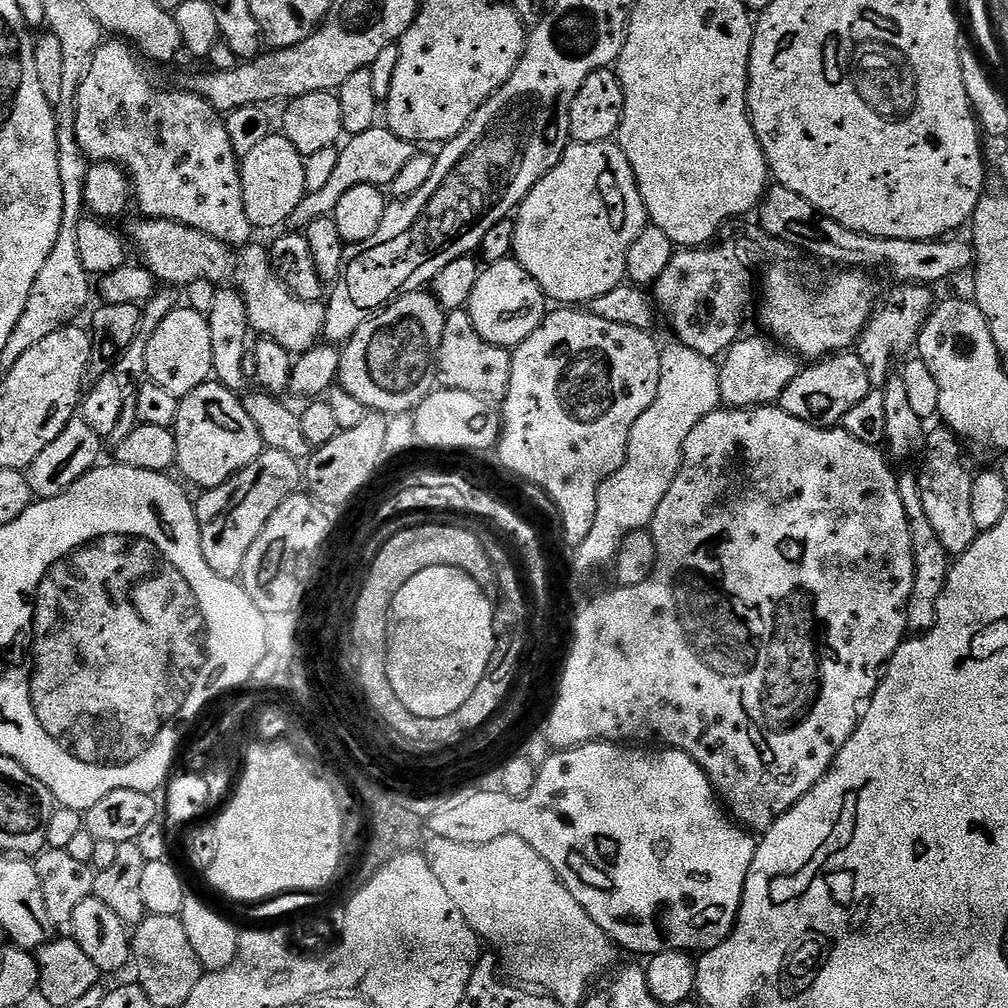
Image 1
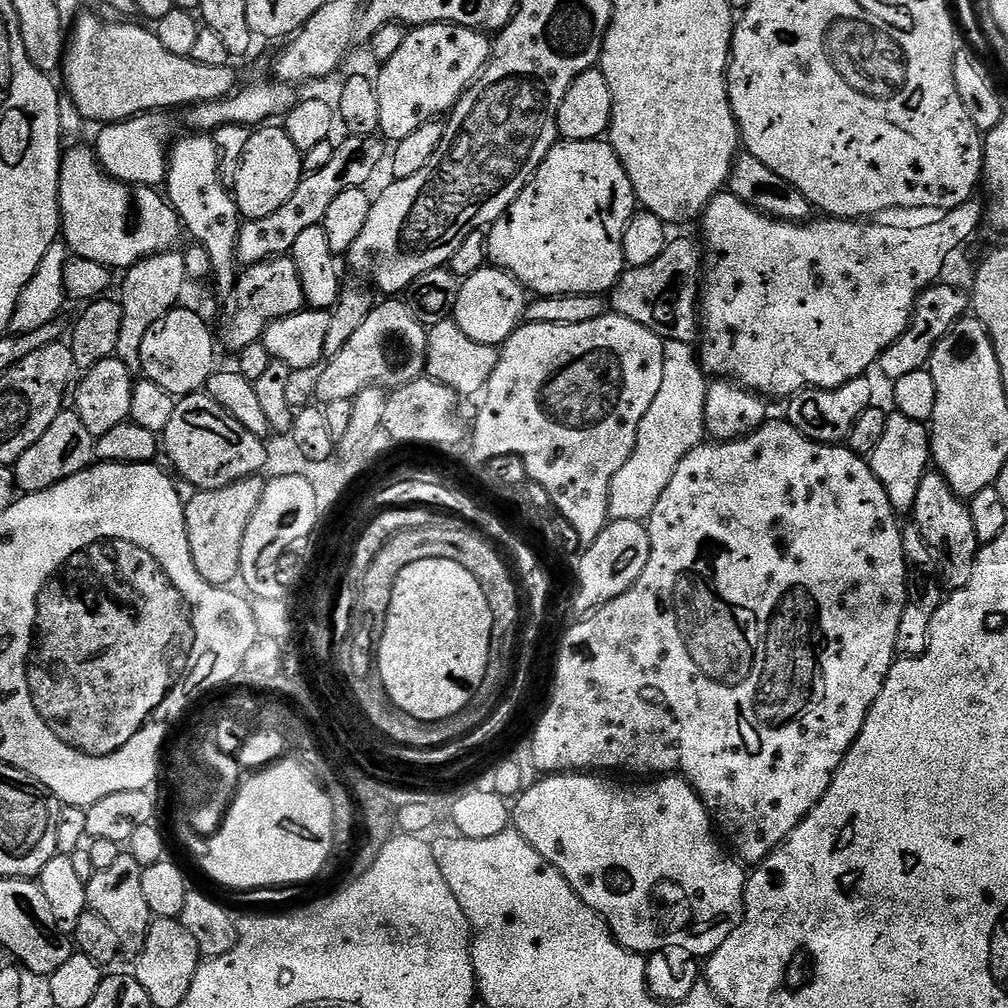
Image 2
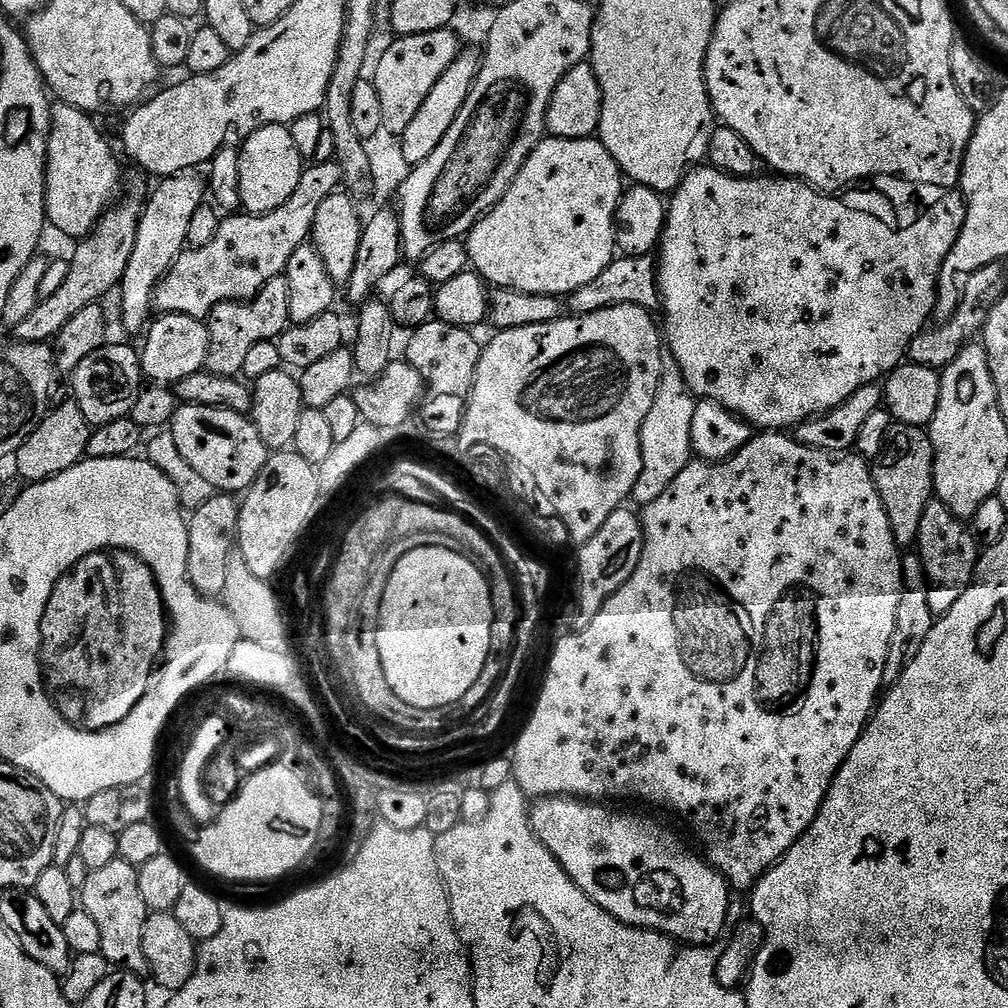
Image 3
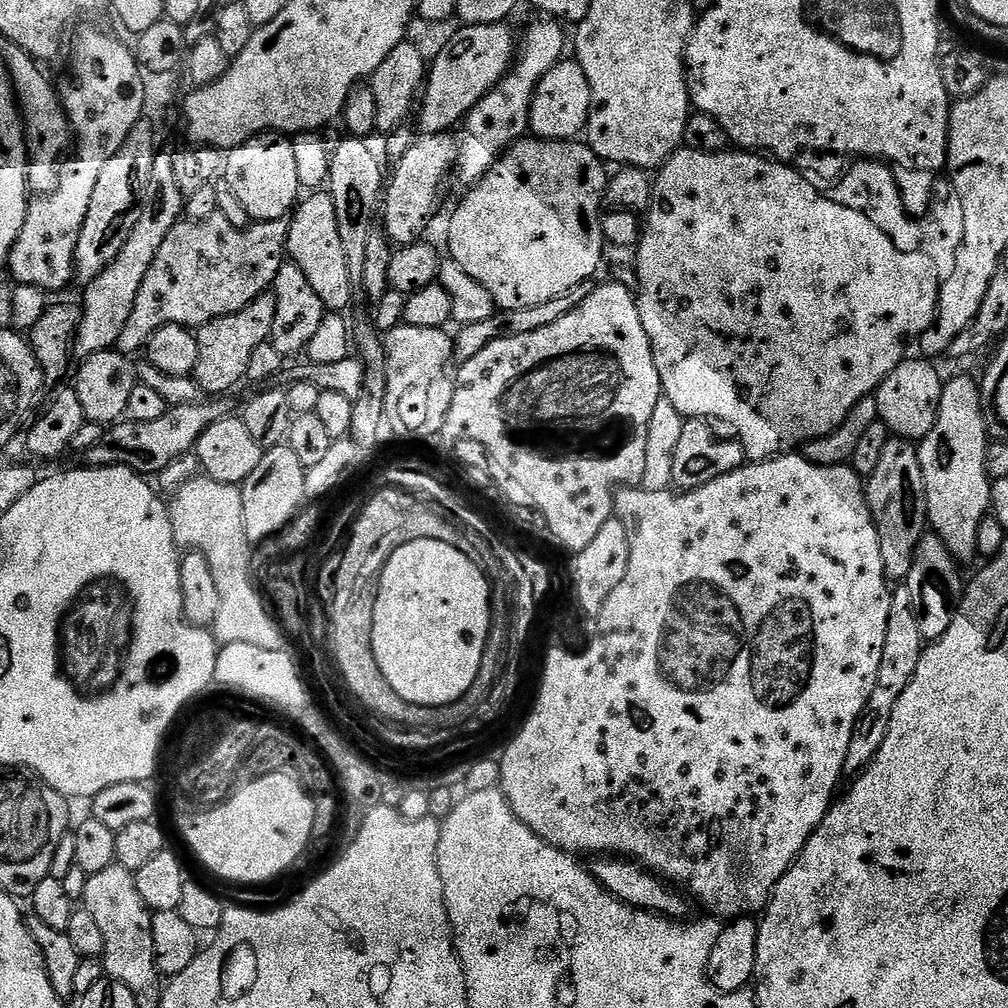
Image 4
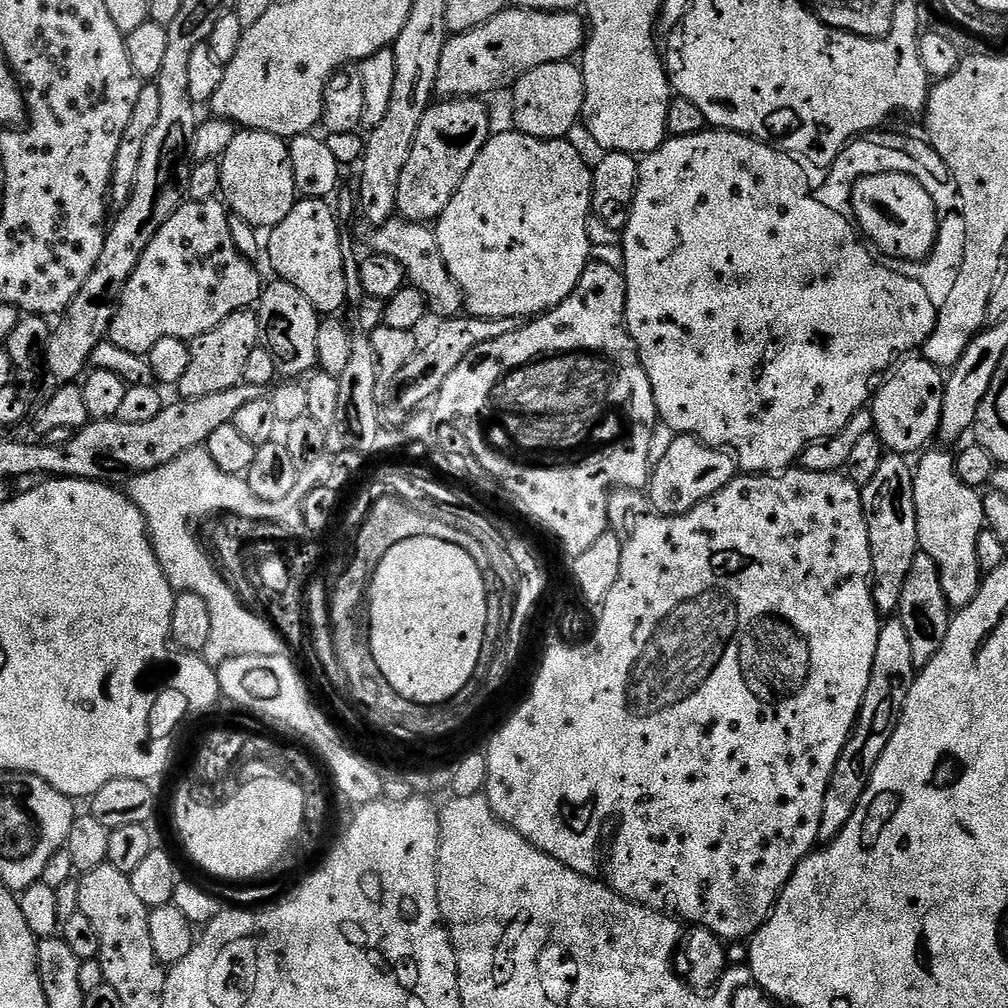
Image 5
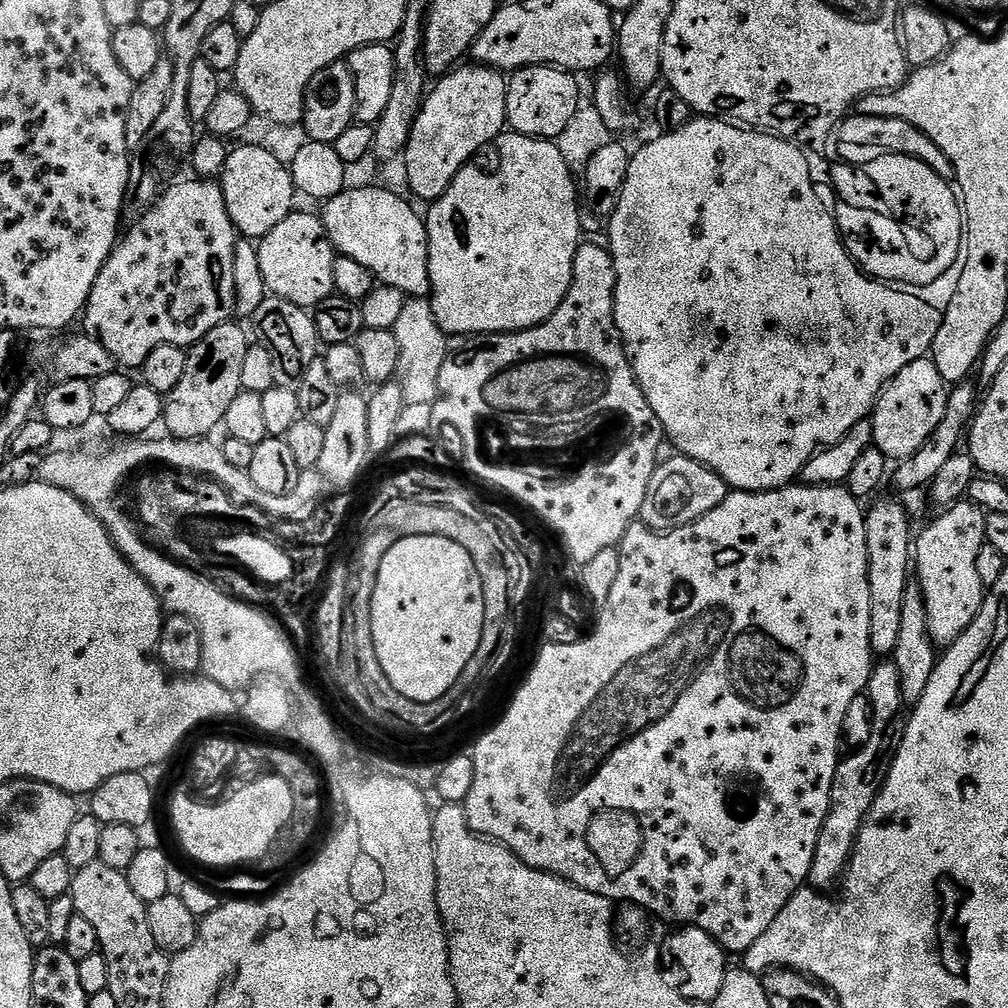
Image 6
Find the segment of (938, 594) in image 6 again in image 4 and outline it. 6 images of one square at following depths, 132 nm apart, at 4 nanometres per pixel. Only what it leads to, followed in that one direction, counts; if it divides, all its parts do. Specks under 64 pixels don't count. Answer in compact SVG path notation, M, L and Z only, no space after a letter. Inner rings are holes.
M968 376L949 379L942 390L934 430L919 441L918 451L926 490L928 524L931 531L946 542L950 554L958 562L977 559L978 522L989 515L992 507L992 480L986 470L989 443L981 385Z

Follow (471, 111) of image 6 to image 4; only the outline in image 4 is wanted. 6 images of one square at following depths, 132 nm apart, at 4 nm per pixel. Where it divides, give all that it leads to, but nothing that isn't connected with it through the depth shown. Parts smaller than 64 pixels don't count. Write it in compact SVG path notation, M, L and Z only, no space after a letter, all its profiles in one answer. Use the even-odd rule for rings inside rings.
M452 132L433 136L421 135L413 139L410 150L395 161L382 197L382 227L393 245L414 244L421 239L424 227L432 220L440 204L444 179L453 175L456 159L460 156L459 139Z

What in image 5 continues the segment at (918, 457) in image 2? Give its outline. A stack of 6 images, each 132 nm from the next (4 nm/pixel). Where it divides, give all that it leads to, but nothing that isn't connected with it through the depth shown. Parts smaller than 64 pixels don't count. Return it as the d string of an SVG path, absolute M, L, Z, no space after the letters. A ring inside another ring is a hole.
M900 454L885 455L878 474L862 488L864 517L870 534L872 597L876 611L881 614L892 614L899 609L906 574L910 574L910 566L914 566L914 558L920 551L918 518L914 510L914 468L904 460L907 459Z

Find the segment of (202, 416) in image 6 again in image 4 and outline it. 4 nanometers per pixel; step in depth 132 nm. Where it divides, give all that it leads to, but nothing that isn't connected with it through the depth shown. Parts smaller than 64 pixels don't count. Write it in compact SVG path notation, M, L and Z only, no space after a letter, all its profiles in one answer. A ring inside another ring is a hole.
M272 294L260 296L250 302L242 310L234 314L226 314L222 318L214 318L201 328L195 329L198 342L198 366L194 373L196 385L201 393L212 398L220 398L223 392L228 392L241 379L247 377L250 358L257 346L269 343L274 326L274 310L276 297Z

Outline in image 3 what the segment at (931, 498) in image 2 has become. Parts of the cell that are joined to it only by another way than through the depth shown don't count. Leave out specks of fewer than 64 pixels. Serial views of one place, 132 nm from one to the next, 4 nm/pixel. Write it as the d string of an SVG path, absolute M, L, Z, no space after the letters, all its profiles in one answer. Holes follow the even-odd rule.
M933 498L928 501L922 514L922 526L918 530L915 547L924 567L930 610L933 617L939 618L949 612L954 602L958 602L958 598L962 598L964 591L971 586L978 563L977 542L969 525L961 517L955 516L941 500Z

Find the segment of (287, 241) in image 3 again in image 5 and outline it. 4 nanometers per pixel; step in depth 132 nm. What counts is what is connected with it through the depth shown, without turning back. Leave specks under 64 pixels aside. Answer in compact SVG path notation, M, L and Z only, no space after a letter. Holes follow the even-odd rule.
M216 198L185 202L165 222L162 230L150 238L150 246L146 246L138 266L134 266L134 274L130 274L116 304L116 313L107 334L114 346L122 346L122 350L130 350L130 354L147 357L154 342L162 342L162 338L190 342L195 336L206 334L206 330L214 330L222 318L251 309L259 301L262 283L256 273L256 264L235 248L227 226L229 213L229 209Z

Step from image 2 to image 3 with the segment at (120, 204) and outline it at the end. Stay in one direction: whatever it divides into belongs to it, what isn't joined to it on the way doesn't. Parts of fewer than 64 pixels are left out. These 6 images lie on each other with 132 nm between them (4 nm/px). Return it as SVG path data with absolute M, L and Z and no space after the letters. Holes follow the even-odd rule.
M57 103L52 110L52 125L48 135L48 161L44 175L44 215L47 223L52 224L64 236L73 236L73 241L79 242L88 236L105 212L117 203L116 191L121 191L122 176L120 180L120 164L112 153L106 137L100 133L89 113L78 110L69 104Z

